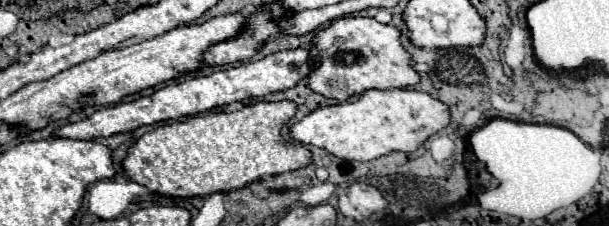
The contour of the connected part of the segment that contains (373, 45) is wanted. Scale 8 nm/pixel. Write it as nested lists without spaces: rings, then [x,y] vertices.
[[[344,16],[334,20],[328,28],[320,30],[316,34],[314,46],[312,46],[312,60],[318,60],[320,66],[314,68],[308,76],[310,88],[318,94],[324,94],[328,98],[336,98],[340,102],[346,102],[354,94],[362,94],[370,88],[408,88],[420,82],[420,74],[412,66],[410,54],[404,50],[400,42],[400,28],[390,26],[390,24],[380,24],[374,18],[364,18],[364,16]]]

